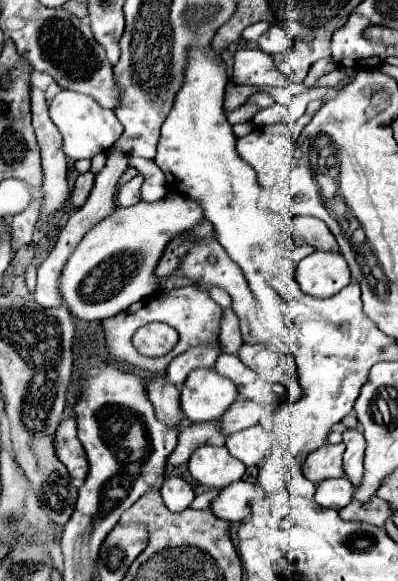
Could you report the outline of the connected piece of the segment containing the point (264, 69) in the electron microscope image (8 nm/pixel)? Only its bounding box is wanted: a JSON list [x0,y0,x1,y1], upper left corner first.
[232,49,288,87]

